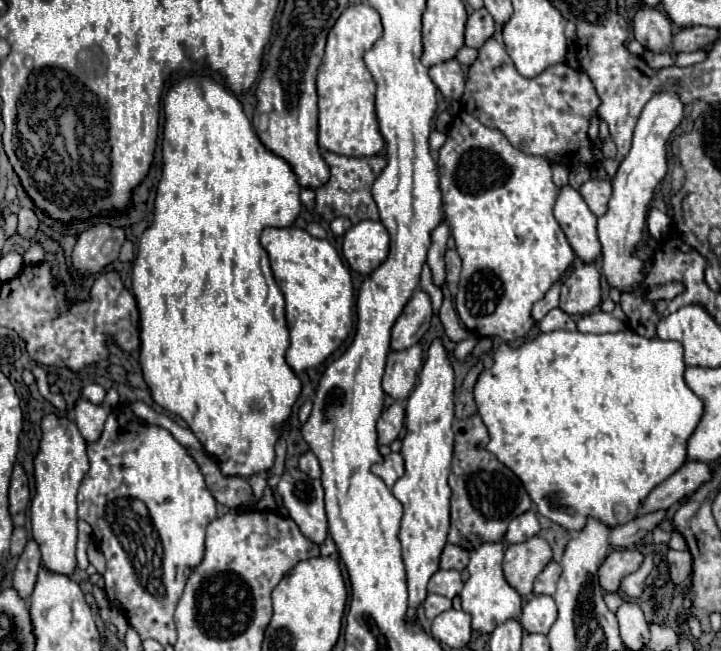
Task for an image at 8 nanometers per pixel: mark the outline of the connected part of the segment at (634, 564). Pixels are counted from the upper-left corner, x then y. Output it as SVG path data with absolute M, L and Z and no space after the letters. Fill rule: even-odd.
M614 550L600 566L600 586L604 592L620 592L620 580L624 574L632 574L644 562L644 554L638 550Z

